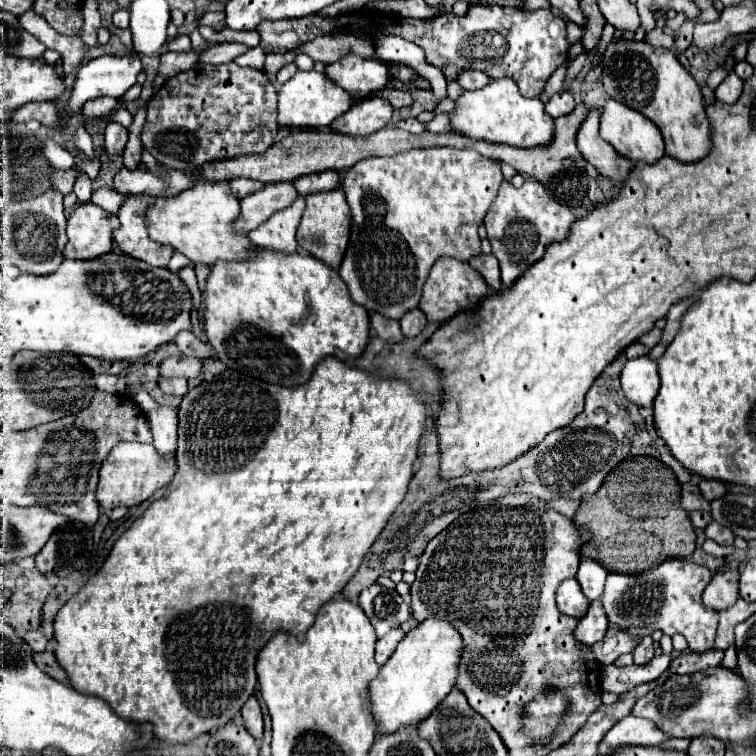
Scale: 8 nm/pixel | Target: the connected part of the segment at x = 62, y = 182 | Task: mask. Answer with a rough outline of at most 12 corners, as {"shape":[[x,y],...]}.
{"shape":[[54,169],[51,183],[63,195],[73,192],[78,172]]}

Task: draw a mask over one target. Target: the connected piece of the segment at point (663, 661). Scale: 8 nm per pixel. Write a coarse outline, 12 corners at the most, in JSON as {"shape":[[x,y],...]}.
{"shape":[[668,654],[654,656],[644,666],[602,670],[602,688],[628,692],[656,680],[670,666]]}

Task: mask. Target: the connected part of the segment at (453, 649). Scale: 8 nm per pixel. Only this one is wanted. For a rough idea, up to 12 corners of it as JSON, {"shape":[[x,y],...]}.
{"shape":[[428,618],[370,682],[380,736],[418,726],[454,688],[460,634]]}

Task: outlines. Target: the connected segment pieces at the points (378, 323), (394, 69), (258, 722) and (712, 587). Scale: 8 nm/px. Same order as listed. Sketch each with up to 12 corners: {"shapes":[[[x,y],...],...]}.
{"shapes":[[[370,314],[372,332],[386,342],[402,342],[394,318]],[[392,64],[390,72],[402,80],[410,82],[418,74],[404,66],[404,64]],[[254,696],[242,706],[246,730],[262,738],[262,712]],[[738,570],[714,574],[702,604],[716,612],[738,600]]]}

